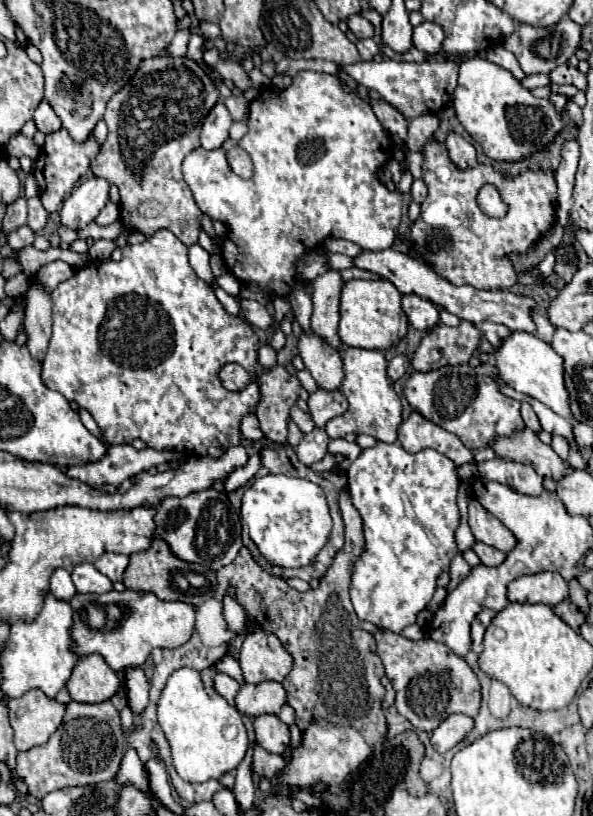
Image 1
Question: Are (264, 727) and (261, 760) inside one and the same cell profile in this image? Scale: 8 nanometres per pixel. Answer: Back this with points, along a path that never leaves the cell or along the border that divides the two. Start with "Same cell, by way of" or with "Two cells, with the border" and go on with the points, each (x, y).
Two cells, with the border (256, 744), (264, 748), (266, 752), (270, 752), (270, 754), (286, 756)

